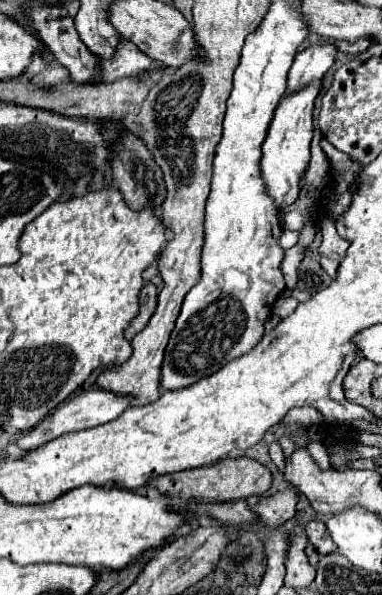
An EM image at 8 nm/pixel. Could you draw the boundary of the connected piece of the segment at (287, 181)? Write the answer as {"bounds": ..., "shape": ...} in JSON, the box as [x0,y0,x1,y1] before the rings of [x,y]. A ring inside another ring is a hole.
{"bounds":[261,79,323,209],"shape":[[[315,79],[313,83],[305,85],[299,91],[289,93],[285,99],[281,99],[275,117],[269,125],[267,139],[263,143],[263,159],[261,159],[261,171],[263,179],[273,191],[277,207],[285,209],[291,203],[297,201],[301,185],[299,177],[307,169],[309,159],[311,159],[311,139],[313,139],[313,109],[315,109],[315,99],[323,87],[321,79]]]}

